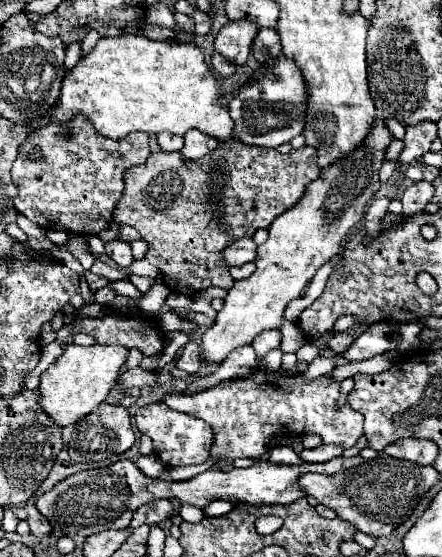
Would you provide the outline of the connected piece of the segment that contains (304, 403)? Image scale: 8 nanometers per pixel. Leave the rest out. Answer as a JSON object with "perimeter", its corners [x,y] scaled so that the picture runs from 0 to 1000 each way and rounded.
{"perimeter":[[[584,664],[561,679],[502,682],[434,711],[376,707],[371,722],[403,740],[457,750],[480,765],[480,826],[534,826],[588,822],[602,811],[602,801],[629,783],[665,786],[674,779],[719,779],[733,797],[765,797],[778,804],[805,801],[819,783],[819,743],[792,732],[792,725],[765,729],[765,711],[769,686],[751,671],[692,682],[683,668],[647,675]]]}

